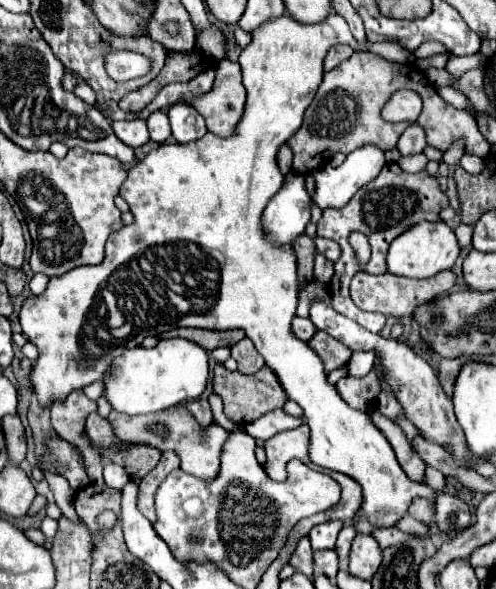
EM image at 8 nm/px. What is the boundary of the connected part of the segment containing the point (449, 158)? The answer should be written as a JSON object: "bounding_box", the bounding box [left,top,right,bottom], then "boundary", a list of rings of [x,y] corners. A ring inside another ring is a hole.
{"bounding_box":[441,142,465,166],"boundary":[[[457,142],[455,146],[451,146],[451,148],[443,154],[441,160],[443,160],[447,166],[455,166],[455,164],[459,164],[459,158],[461,158],[463,154],[465,154],[465,152],[463,152],[463,146]]]}

